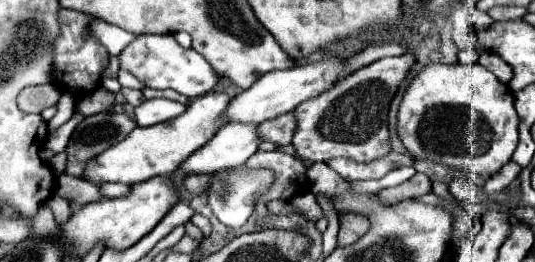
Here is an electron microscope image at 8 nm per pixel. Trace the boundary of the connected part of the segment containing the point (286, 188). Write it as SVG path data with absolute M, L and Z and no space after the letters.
M281 150L273 152L255 152L247 162L247 168L271 168L275 172L275 184L257 201L257 216L263 218L269 214L267 202L272 200L288 201L297 196L311 192L309 190L309 178L307 178L307 166L301 158L285 154Z

